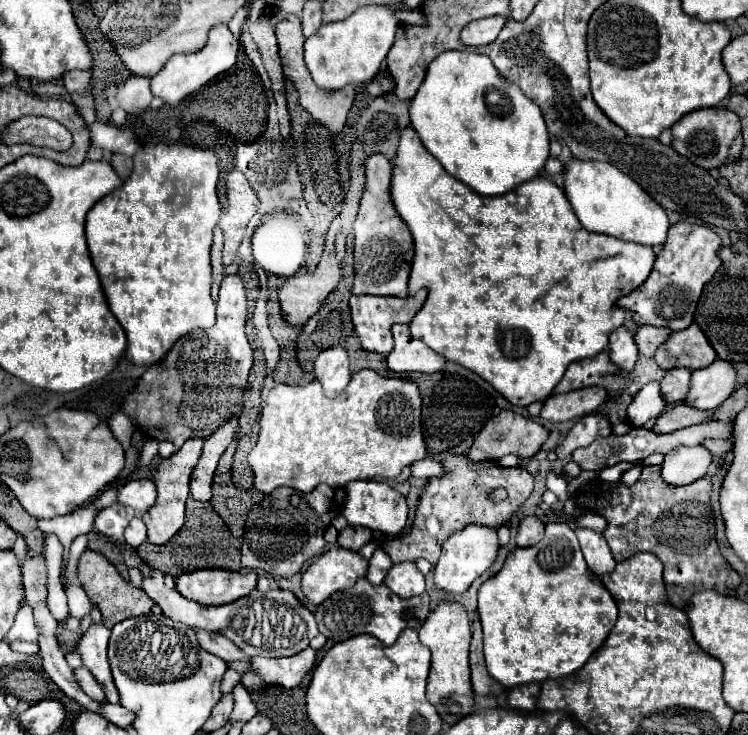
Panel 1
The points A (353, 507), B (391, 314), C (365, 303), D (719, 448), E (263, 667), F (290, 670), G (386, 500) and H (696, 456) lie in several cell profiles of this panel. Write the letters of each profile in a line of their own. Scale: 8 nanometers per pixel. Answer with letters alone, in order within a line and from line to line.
A G
B C
D
E F
H

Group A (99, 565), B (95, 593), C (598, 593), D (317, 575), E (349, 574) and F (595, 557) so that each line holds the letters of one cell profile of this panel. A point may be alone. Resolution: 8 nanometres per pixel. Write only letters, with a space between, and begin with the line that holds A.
A B
C
D E
F

